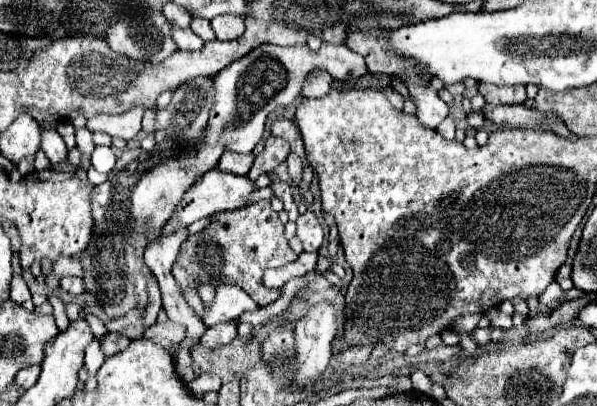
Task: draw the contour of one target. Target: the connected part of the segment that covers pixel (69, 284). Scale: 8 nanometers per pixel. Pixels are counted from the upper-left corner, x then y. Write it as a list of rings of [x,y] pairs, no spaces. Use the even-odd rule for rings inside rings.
[[[64,277],[64,291],[72,293],[72,295],[80,295],[84,291],[82,279],[80,277]]]

